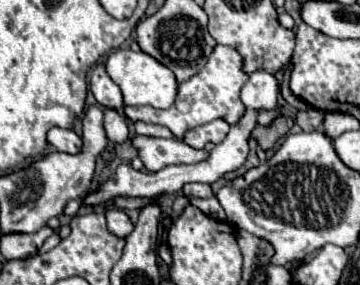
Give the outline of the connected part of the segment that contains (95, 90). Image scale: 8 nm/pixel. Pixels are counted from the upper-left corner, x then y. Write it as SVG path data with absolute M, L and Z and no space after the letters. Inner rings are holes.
M96 64L90 72L90 90L96 98L96 102L104 108L120 108L122 102L122 92L120 88L112 82L112 78L106 72L104 64Z

